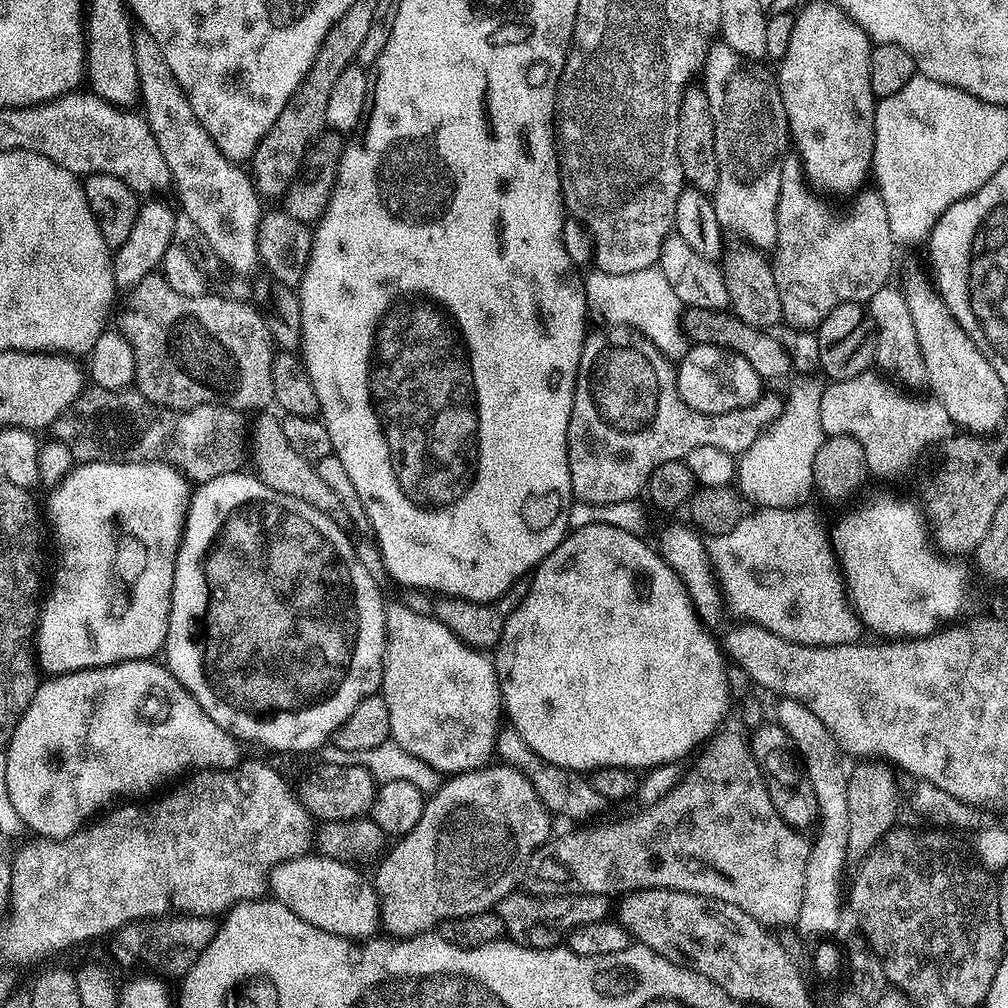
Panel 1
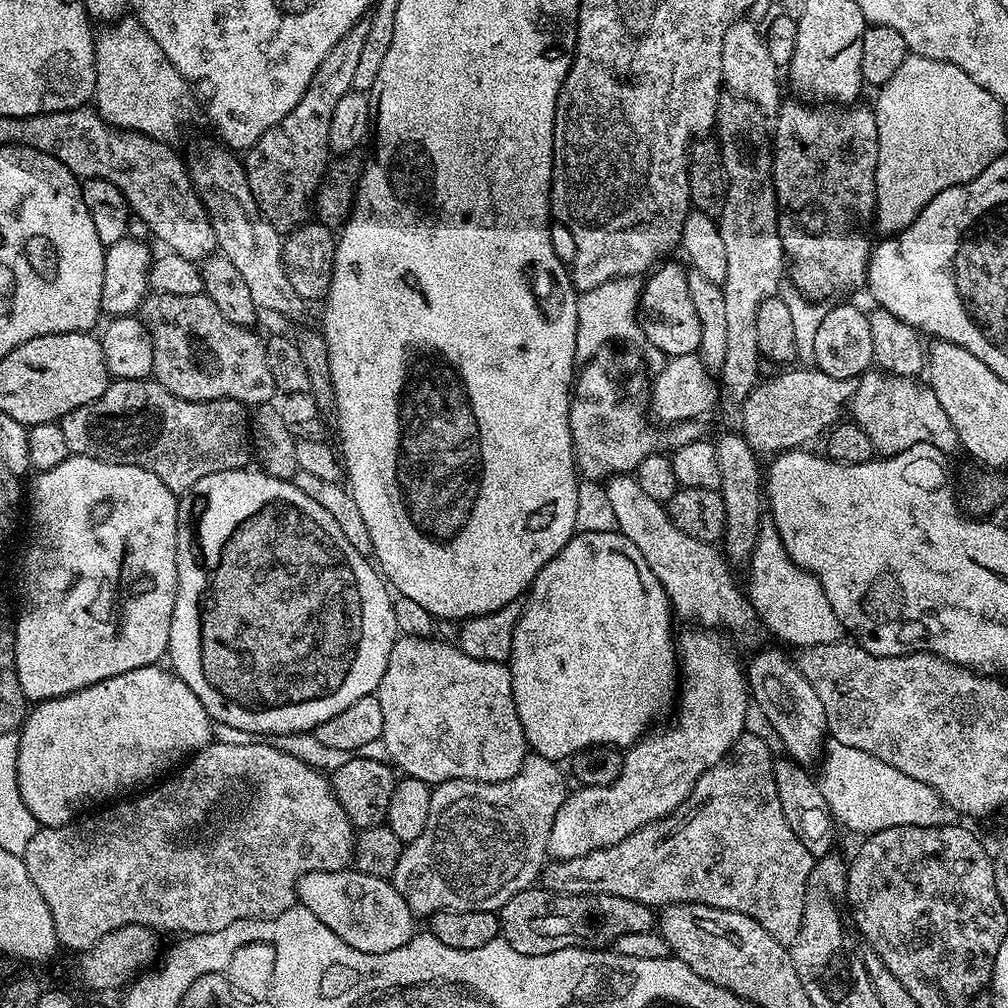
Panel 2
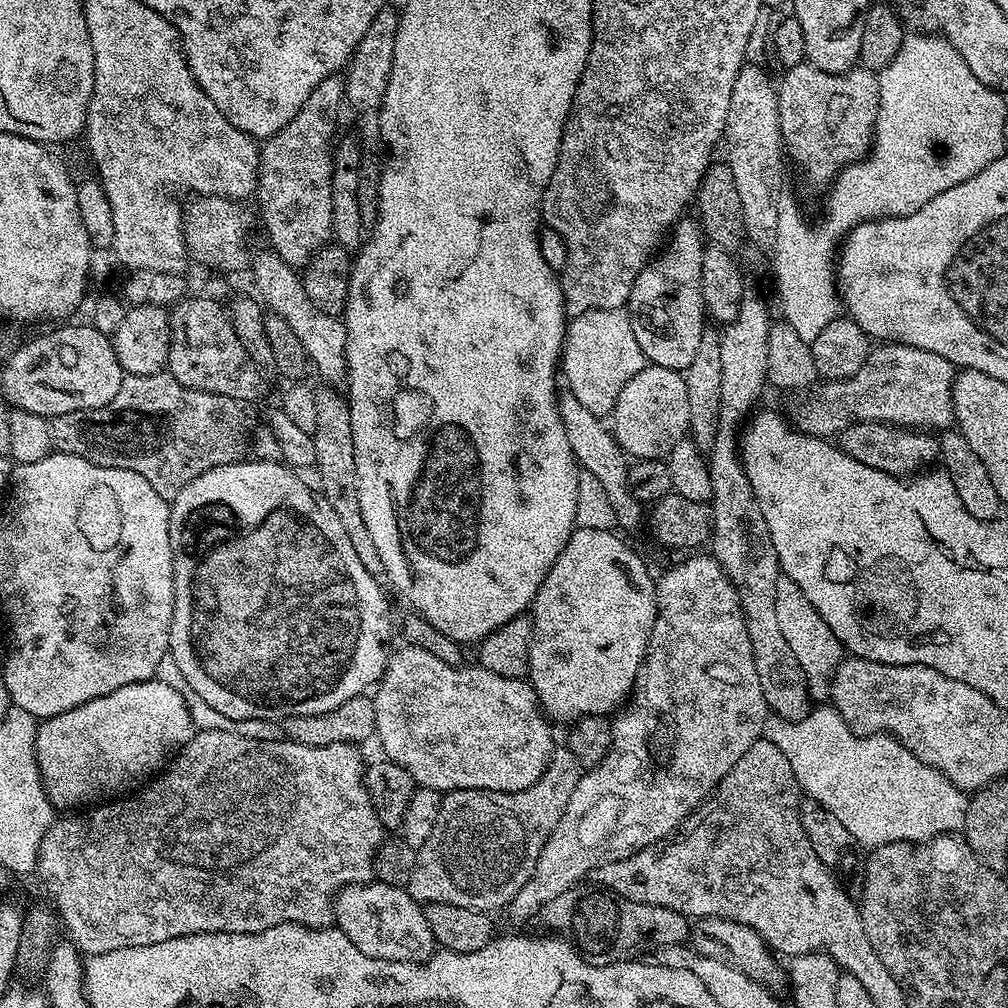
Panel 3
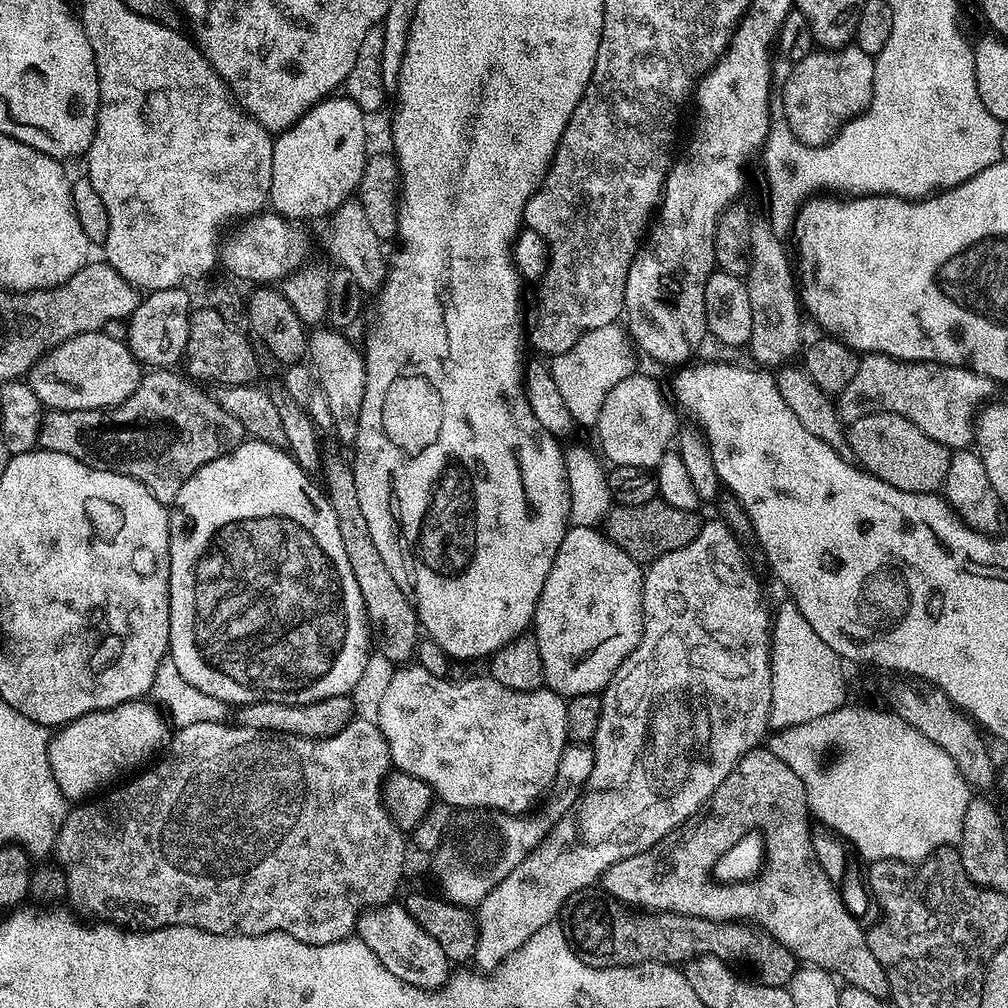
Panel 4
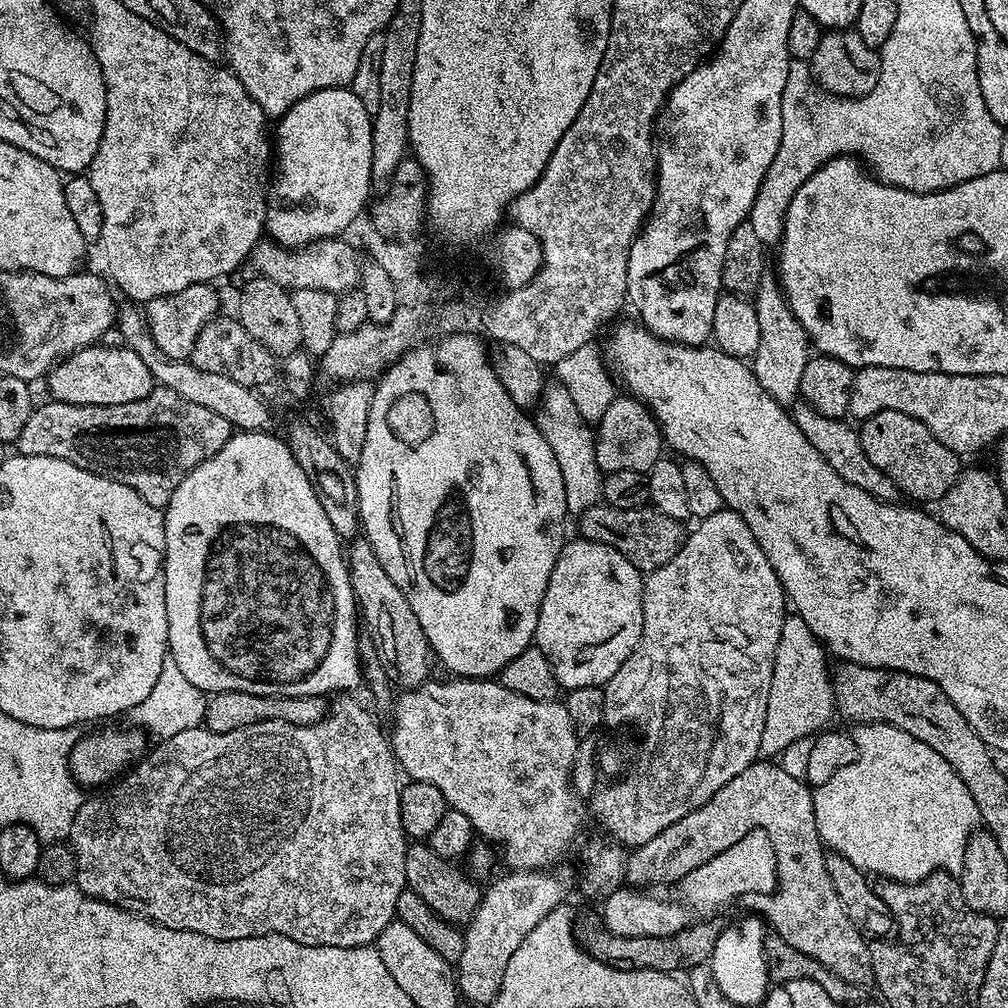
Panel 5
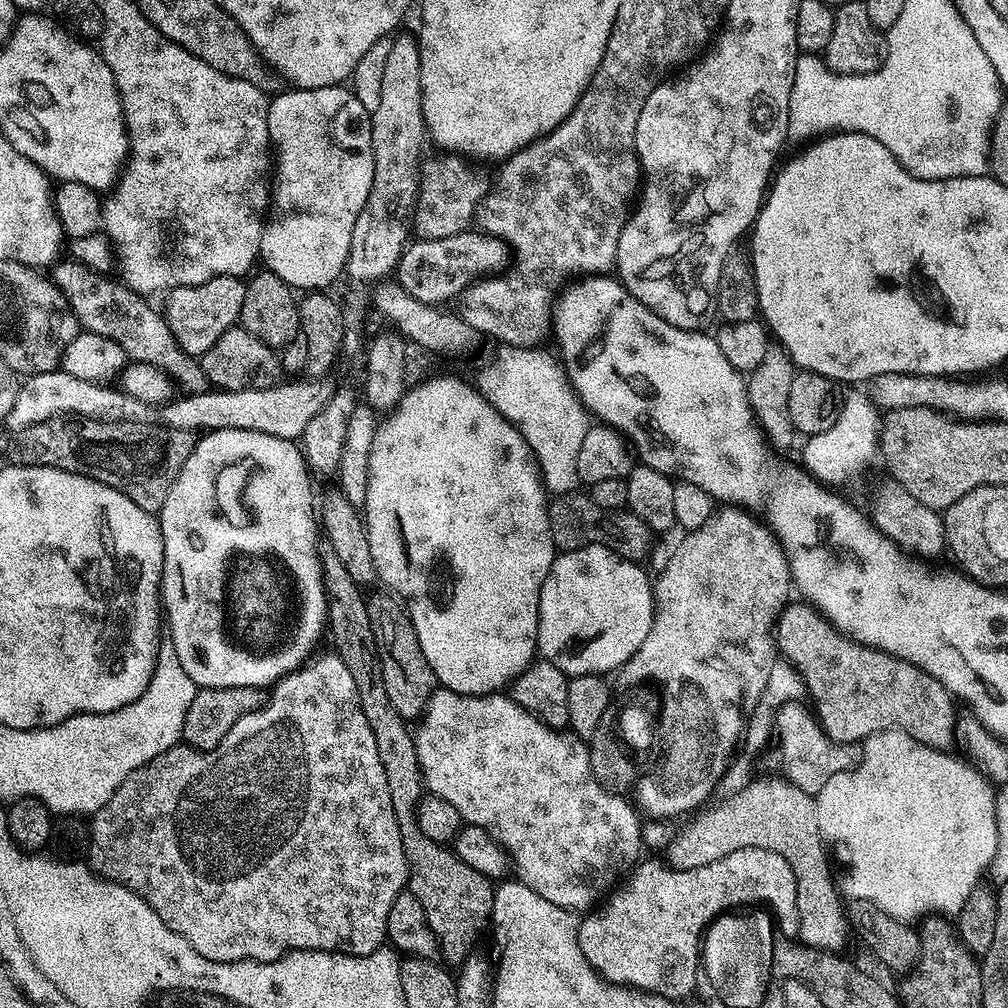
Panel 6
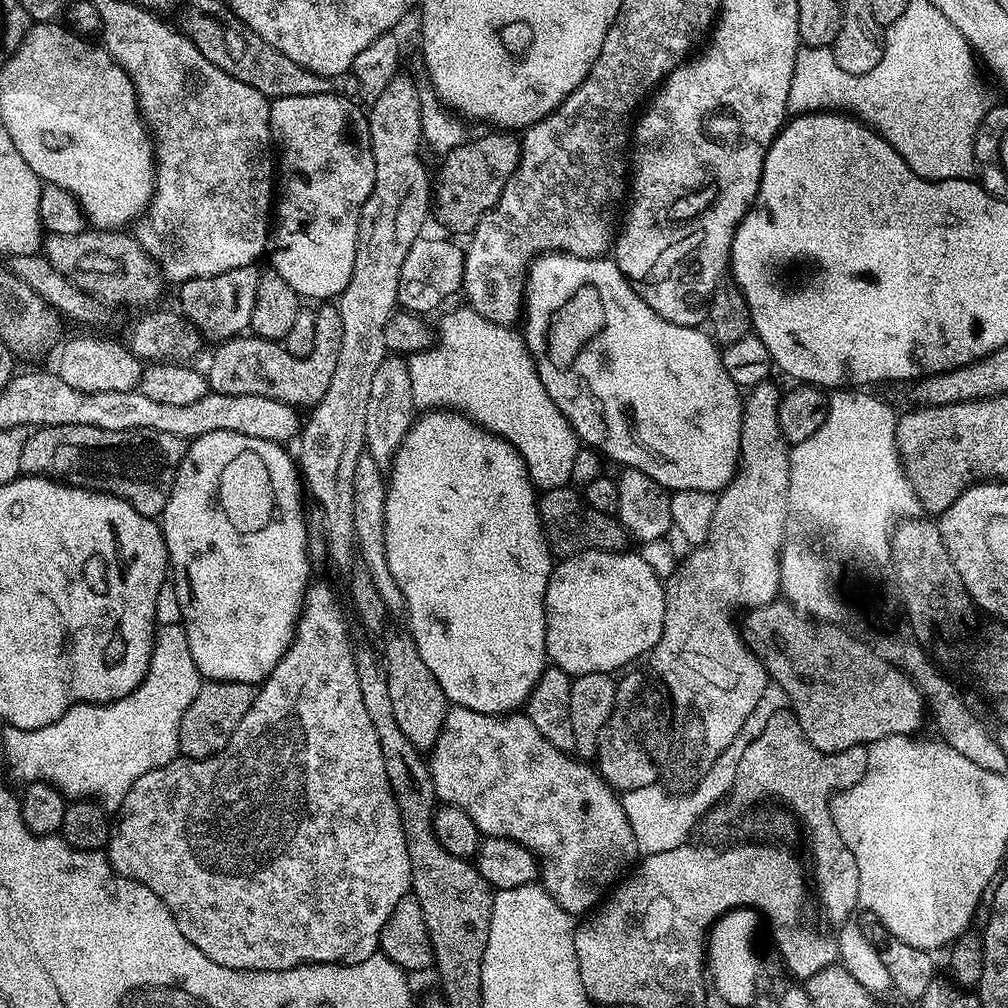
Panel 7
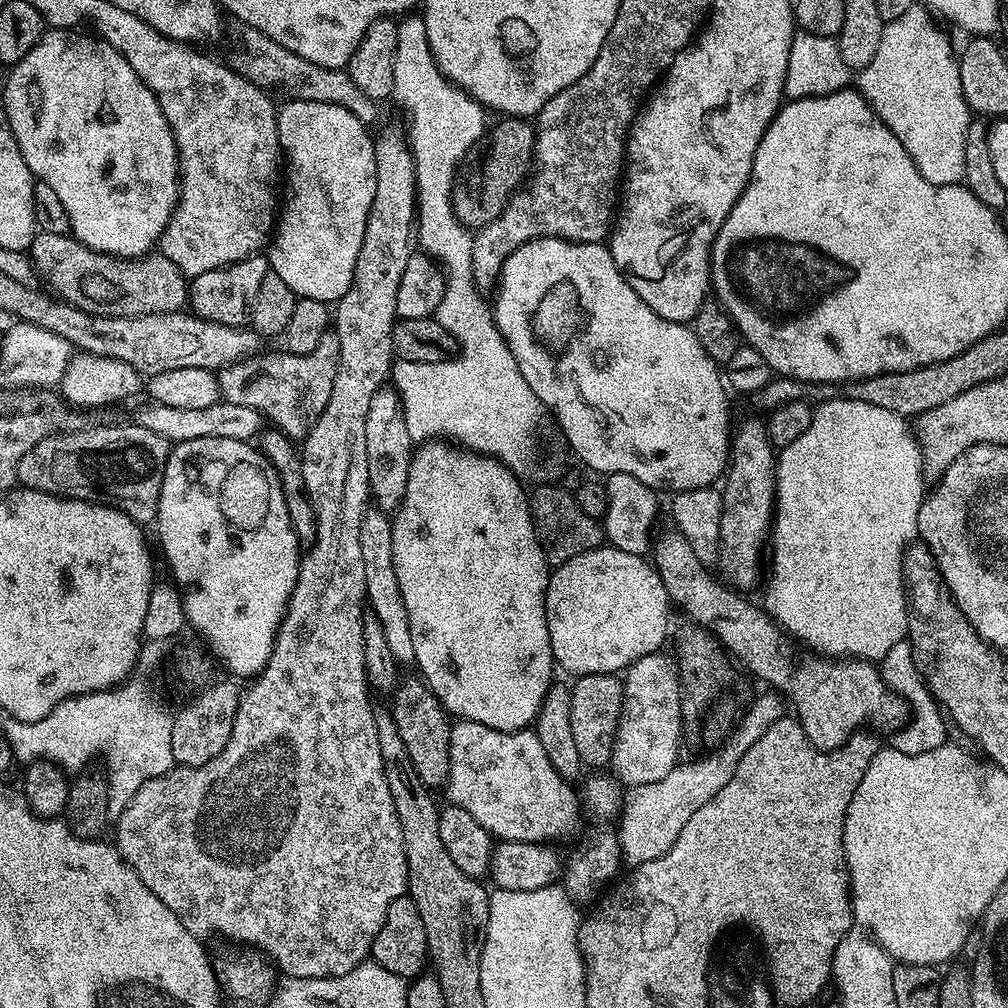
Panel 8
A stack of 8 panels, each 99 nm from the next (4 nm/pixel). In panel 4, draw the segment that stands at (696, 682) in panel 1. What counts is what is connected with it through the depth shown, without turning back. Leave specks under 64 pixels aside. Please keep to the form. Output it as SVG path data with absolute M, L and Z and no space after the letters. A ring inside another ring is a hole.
M569 527L568 533L562 538L558 546L558 554L554 554L554 566L546 578L546 586L542 586L542 594L536 603L536 613L532 619L534 635L538 642L538 654L542 654L542 666L544 667L544 683L552 691L560 696L571 698L574 696L595 696L603 693L604 688L616 676L618 666L626 662L626 658L640 644L642 630L644 629L644 607L642 606L642 594L644 593L644 572L641 565L626 550L619 548L614 541L608 539L603 531L595 528Z

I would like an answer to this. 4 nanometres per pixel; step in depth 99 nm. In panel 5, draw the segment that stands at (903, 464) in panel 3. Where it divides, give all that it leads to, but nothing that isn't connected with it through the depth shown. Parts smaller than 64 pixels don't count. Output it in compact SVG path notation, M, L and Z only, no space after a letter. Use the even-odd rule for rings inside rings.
M882 410L863 421L858 431L862 450L866 450L866 458L870 458L870 462L874 462L874 466L878 466L878 470L882 470L886 478L893 480L905 497L913 496L916 499L913 501L940 501L946 494L946 490L950 490L950 486L954 486L954 482L960 477L961 457L951 452L946 446L942 446L942 442L938 442L938 438L934 438L934 434L930 434L930 430L926 430L926 426L918 422L918 418L910 418L910 414L898 414L898 410Z

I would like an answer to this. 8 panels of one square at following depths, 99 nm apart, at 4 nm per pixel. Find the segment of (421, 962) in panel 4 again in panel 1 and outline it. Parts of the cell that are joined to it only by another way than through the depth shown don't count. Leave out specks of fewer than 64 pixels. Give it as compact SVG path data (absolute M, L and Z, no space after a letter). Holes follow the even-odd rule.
M321 854L293 856L274 869L269 887L275 899L294 910L298 918L310 922L310 926L318 926L318 930L360 942L371 939L379 931L382 919L376 887L359 872L353 865L331 860Z

